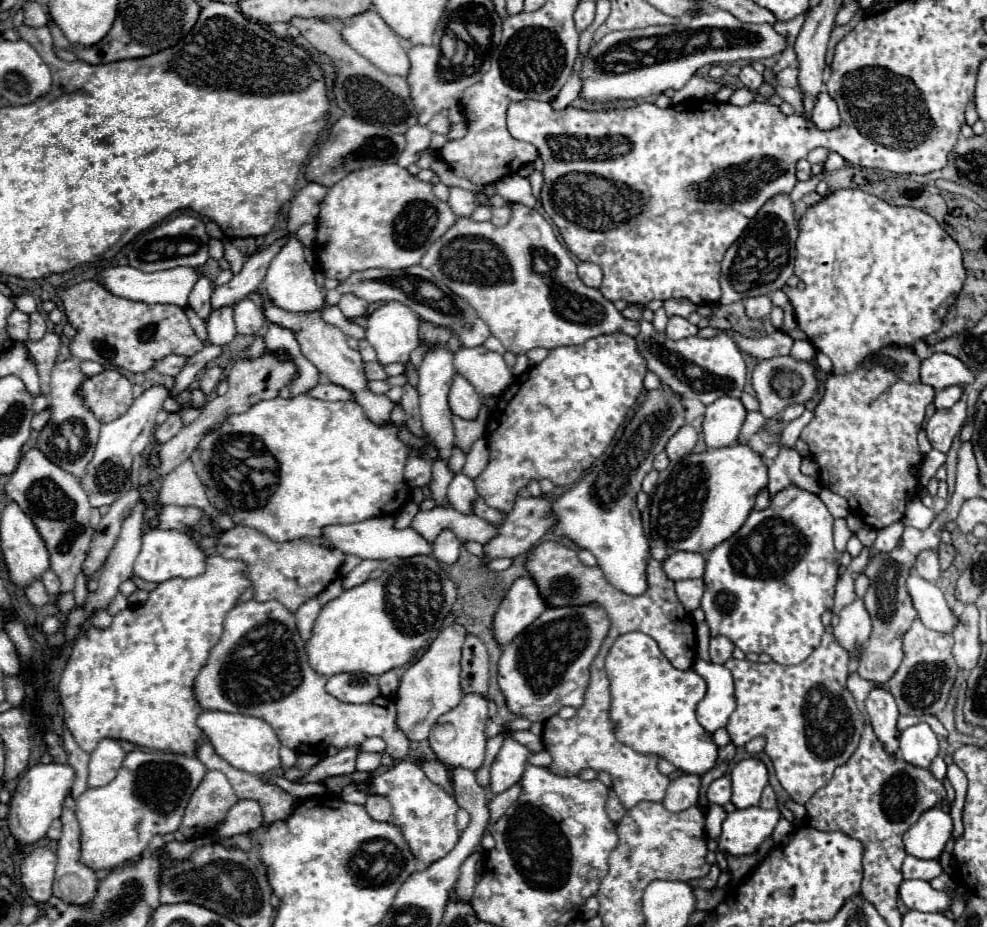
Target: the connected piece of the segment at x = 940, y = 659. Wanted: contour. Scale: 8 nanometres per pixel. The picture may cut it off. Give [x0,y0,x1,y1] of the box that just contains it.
[886,618,958,716]

